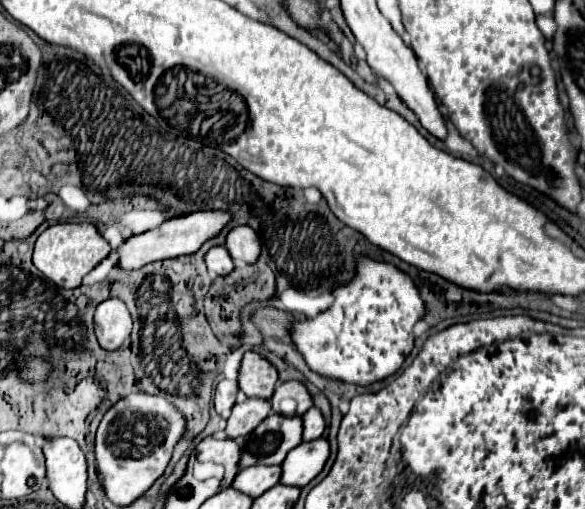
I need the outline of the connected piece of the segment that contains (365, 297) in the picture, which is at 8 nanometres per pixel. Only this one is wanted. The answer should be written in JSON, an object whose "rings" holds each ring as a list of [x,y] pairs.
{"rings":[[[355,257],[355,275],[331,289],[333,305],[315,317],[295,319],[289,337],[307,367],[319,377],[367,387],[393,375],[415,347],[413,325],[425,315],[425,301],[411,277],[391,263]]]}

